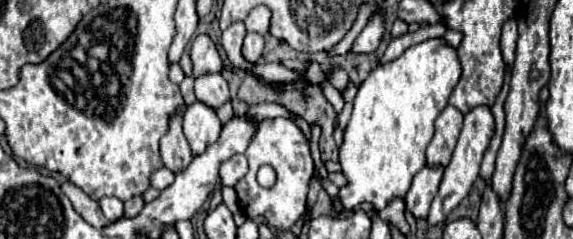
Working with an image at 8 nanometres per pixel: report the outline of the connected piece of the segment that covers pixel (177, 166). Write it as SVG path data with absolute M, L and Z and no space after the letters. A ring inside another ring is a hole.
M180 107L180 111L172 117L170 129L168 129L166 137L162 137L162 143L160 143L162 161L172 173L184 171L192 161L188 141L186 141L184 133L182 133L182 111L184 111L184 107Z

